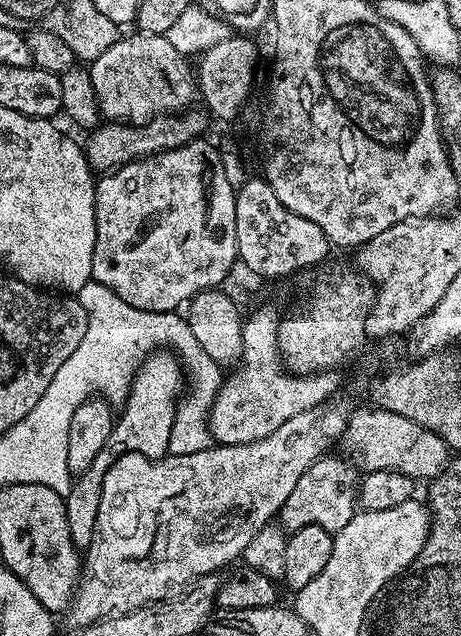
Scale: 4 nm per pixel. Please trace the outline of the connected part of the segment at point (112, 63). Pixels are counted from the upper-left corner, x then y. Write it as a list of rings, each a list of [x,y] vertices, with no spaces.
[[[149,32],[121,35],[97,60],[91,61],[90,71],[94,82],[94,94],[98,94],[100,114],[105,121],[122,124],[145,124],[156,116],[179,114],[193,107],[198,100],[198,84],[194,79],[194,68],[174,46],[170,46],[167,35],[155,36]]]

